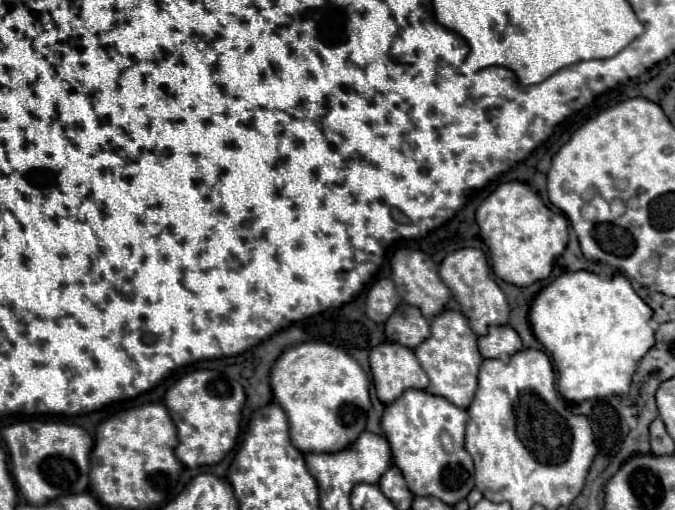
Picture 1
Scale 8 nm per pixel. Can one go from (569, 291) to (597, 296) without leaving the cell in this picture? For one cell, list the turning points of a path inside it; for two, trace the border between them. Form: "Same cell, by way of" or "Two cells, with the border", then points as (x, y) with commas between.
Same cell, by way of (583, 295)

